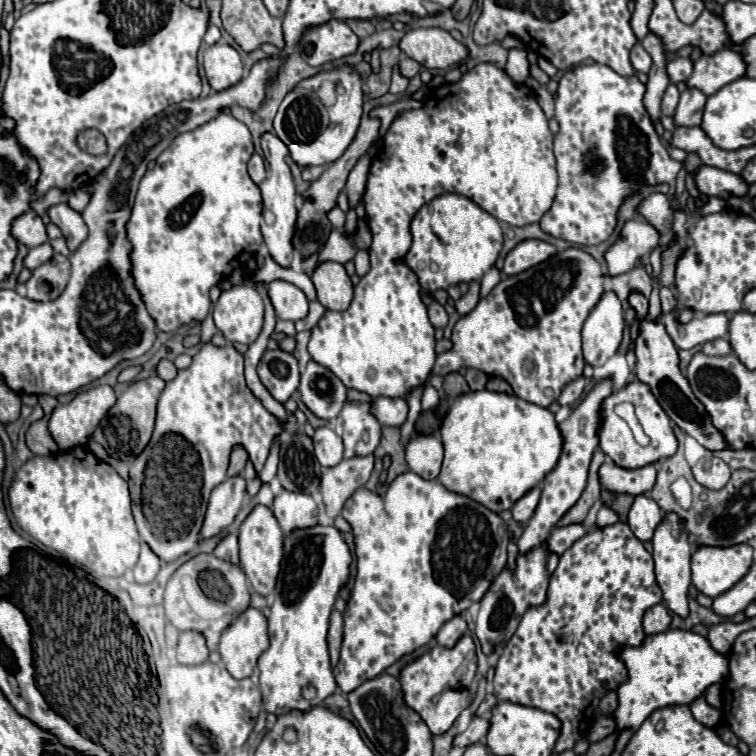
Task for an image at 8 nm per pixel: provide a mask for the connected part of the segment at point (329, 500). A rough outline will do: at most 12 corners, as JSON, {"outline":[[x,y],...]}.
{"outline":[[374,454],[342,460],[322,474],[326,514],[342,504],[374,470]]}

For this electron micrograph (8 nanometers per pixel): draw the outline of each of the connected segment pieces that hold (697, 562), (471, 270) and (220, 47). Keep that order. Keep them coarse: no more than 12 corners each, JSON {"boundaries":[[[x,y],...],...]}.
{"boundaries":[[[750,546],[692,554],[692,584],[716,598],[752,566]],[[442,194],[412,220],[424,290],[480,280],[502,250],[494,216]],[[230,44],[204,50],[204,72],[214,92],[240,82],[242,58]]]}

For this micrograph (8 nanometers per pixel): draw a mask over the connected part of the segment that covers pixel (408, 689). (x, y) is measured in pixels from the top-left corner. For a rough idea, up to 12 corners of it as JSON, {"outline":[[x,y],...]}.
{"outline":[[464,634],[400,670],[406,706],[434,736],[470,706],[478,658]]}

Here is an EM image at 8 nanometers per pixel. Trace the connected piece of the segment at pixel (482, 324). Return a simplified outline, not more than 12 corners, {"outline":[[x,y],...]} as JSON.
{"outline":[[580,248],[500,280],[432,374],[502,376],[536,406],[582,376],[604,292]]}

